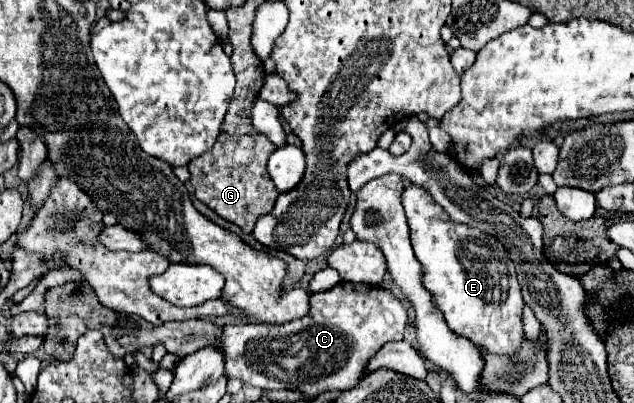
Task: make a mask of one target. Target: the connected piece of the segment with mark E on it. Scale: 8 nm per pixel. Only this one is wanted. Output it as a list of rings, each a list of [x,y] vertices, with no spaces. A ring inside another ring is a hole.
[[[418,184],[404,188],[402,206],[408,218],[414,256],[422,264],[422,284],[432,292],[432,300],[444,314],[448,328],[494,354],[514,354],[524,340],[524,300],[510,254],[500,240],[450,220],[430,192]]]

